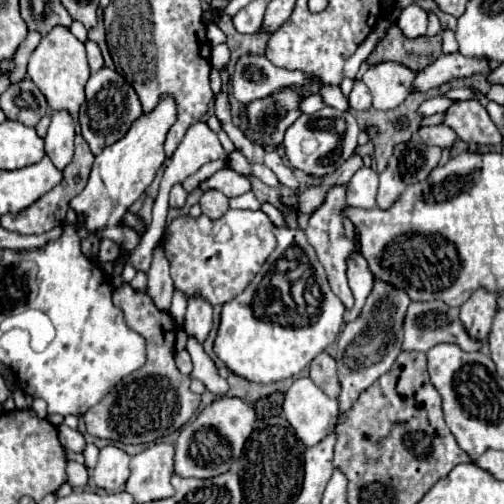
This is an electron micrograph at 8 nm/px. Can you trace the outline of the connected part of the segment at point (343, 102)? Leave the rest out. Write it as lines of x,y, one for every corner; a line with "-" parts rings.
321,85
317,93
323,97
325,105
335,107
335,109
341,109
341,111
349,109
347,97
345,97
345,95
343,95
343,91
339,89
339,85

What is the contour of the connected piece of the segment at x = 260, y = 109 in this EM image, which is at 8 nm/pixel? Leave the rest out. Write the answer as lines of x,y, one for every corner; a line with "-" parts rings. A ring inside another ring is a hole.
285,89
271,99
249,103
245,107
249,115
247,137
259,141
263,147
281,145
285,129
301,115
299,103
301,99
285,99

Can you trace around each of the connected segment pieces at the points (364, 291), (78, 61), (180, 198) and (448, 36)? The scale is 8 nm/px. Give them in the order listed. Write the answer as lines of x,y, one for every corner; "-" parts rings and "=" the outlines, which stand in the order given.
353,251
353,257
349,257
347,277
349,277
349,287
353,291
353,297
355,297
353,309
345,313
345,321
351,321
359,315
359,311
373,287
373,275
371,275
369,263
365,261
365,257
361,257
359,251
=
55,27
49,35
45,35
41,39
39,47
31,53
27,75
37,85
37,89
41,89
41,93
45,95
45,99
53,111
65,109
69,115
75,117
79,107
85,101
85,83
89,79
85,45
81,41
77,41
69,29
=
175,185
173,189
171,189
171,195
169,195
169,207
183,207
185,205
185,199
187,199
187,193
185,193
185,189
181,187
181,185
=
449,29
442,31
442,52
444,54
458,52
458,42
455,33

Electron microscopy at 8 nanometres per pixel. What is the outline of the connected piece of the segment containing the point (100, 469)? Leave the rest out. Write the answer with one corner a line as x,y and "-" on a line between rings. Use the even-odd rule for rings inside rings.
107,445
99,453
99,463
93,471
93,479
97,487
105,491
119,491
123,489
125,481
129,479
129,455
113,445

